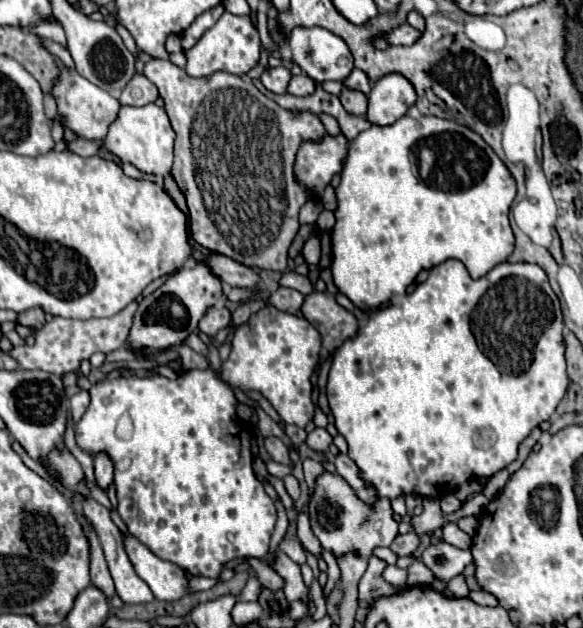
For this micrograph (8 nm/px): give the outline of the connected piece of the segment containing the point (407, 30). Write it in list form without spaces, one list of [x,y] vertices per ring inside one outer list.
[[[408,22],[406,24],[402,24],[402,26],[398,26],[398,28],[394,28],[392,32],[388,32],[388,34],[384,34],[386,36],[386,40],[390,42],[390,44],[402,44],[402,46],[410,46],[410,44],[414,44],[420,36],[422,36],[422,32],[418,32],[416,28],[412,28]]]

